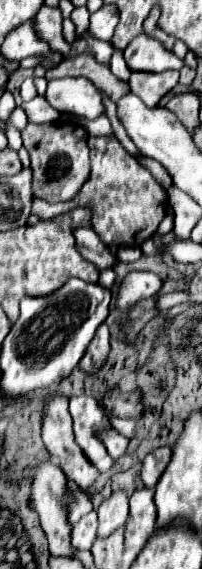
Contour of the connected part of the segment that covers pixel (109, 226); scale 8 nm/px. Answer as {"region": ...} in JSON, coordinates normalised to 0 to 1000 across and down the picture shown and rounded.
{"region":[[[559,236],[450,239],[441,260],[450,309],[381,344],[282,359],[252,359],[213,348],[163,348],[163,376],[183,376],[203,387],[233,387],[381,362],[441,362],[460,369],[460,404],[530,432],[698,432],[777,404],[787,390],[827,376],[827,334],[599,257]]]}

